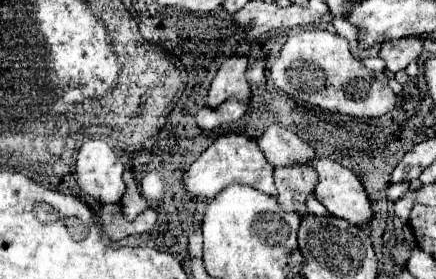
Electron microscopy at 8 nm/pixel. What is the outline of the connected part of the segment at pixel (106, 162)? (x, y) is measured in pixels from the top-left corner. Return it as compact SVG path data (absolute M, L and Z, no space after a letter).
M84 141L76 161L78 187L100 203L118 203L124 195L124 163L104 141Z

